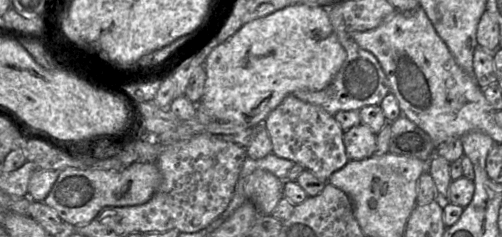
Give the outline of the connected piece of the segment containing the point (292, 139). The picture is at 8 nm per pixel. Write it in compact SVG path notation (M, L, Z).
M293 94L269 113L264 121L272 142L272 153L312 172L318 179L328 181L330 176L349 161L343 140L344 130L335 117L322 107L304 102Z

